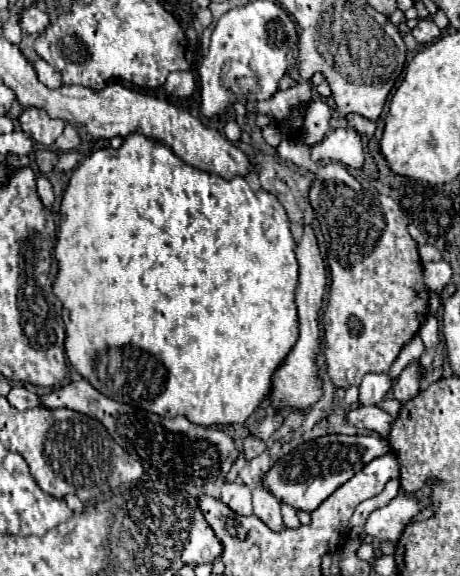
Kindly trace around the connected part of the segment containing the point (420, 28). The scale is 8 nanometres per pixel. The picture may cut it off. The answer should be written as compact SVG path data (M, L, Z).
M426 17L426 19L418 21L418 25L412 29L412 35L418 43L432 43L434 39L438 39L440 29L434 25L434 21L430 17Z

